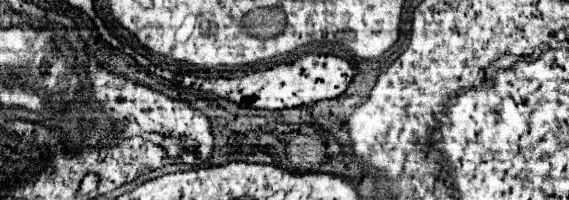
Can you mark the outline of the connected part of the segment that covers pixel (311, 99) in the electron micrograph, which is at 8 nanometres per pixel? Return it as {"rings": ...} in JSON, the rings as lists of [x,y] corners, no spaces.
{"rings":[[[306,55],[286,65],[275,65],[266,71],[250,73],[236,78],[207,78],[200,91],[220,96],[254,109],[288,109],[310,105],[322,99],[336,99],[344,95],[354,79],[354,63],[336,55]]]}

